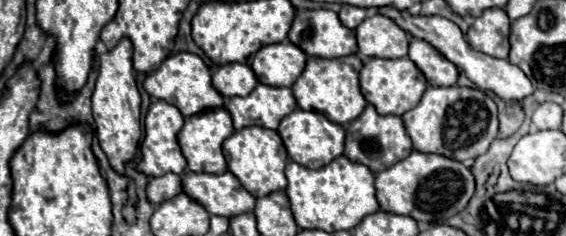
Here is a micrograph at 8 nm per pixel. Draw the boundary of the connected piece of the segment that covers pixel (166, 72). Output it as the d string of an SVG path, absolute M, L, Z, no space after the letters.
M176 53L176 55L166 57L156 71L152 71L152 73L146 75L144 89L146 89L148 95L152 95L156 99L162 99L162 101L178 107L178 111L184 117L202 113L204 109L212 109L212 107L222 107L224 105L222 95L212 87L208 67L194 53Z

